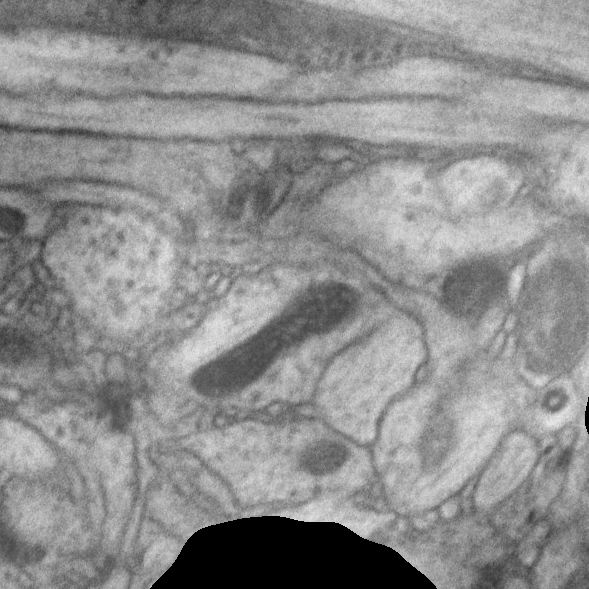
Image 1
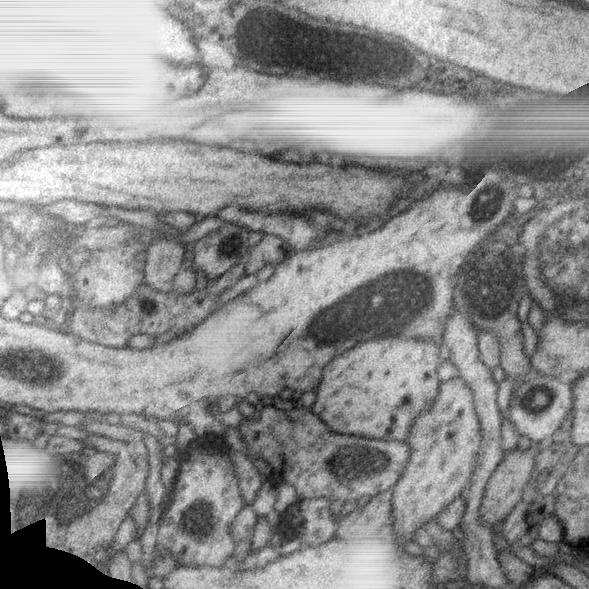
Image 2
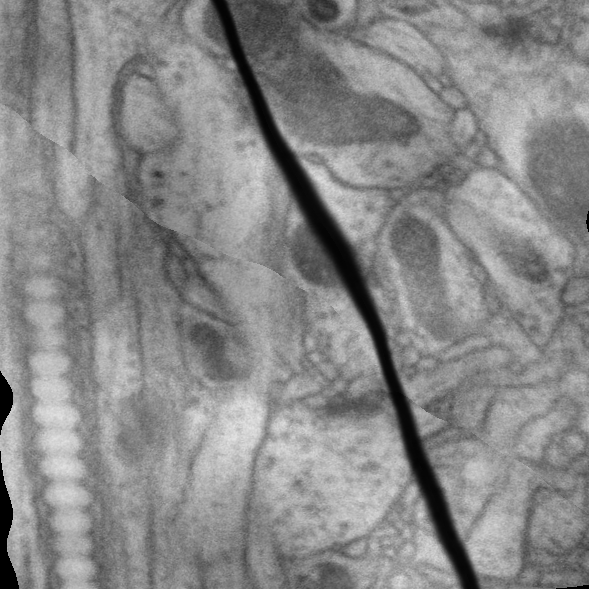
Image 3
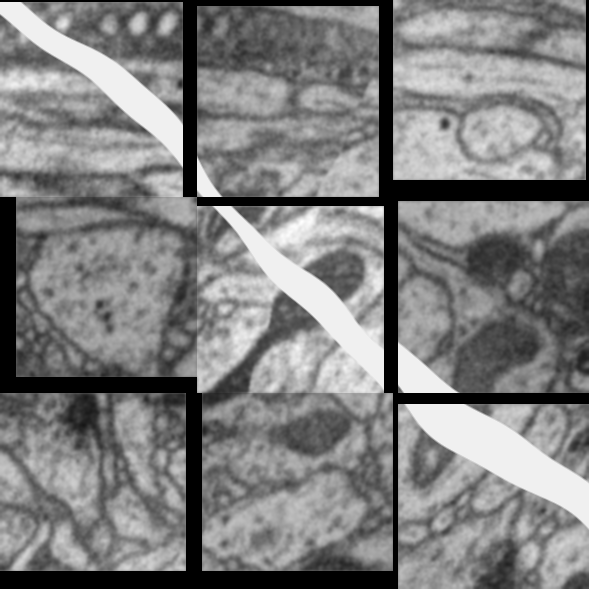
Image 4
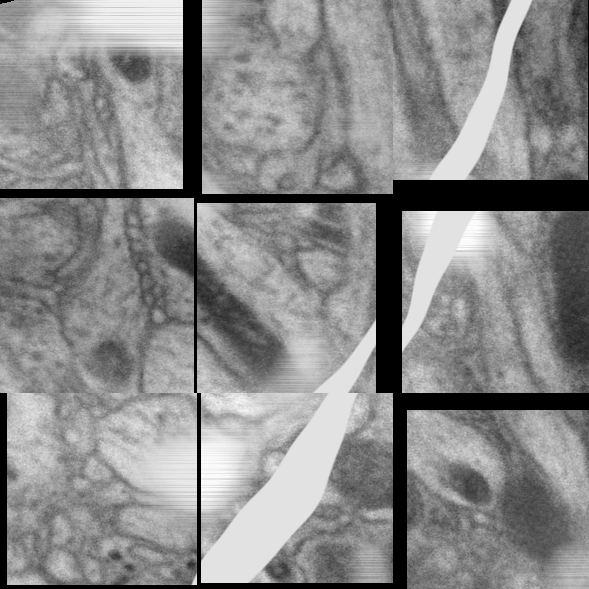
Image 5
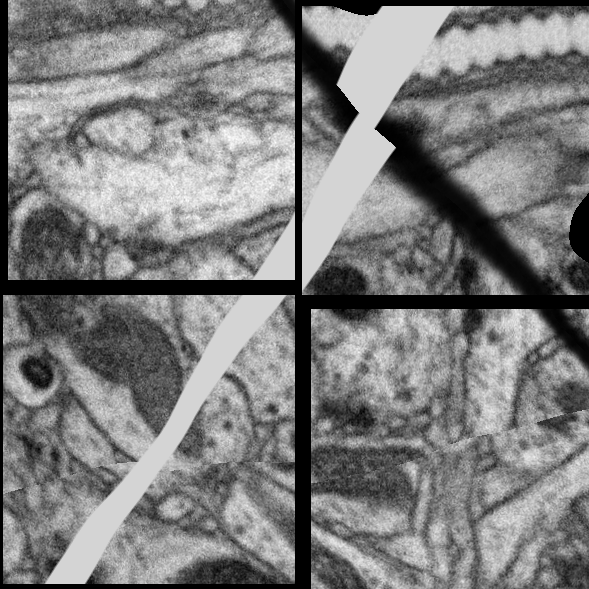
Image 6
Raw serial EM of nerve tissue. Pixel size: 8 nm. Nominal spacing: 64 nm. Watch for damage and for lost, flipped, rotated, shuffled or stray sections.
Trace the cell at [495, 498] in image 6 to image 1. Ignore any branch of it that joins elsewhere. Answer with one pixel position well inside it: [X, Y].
[165, 505]

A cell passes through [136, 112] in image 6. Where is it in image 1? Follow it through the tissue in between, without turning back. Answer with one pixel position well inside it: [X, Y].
[477, 185]

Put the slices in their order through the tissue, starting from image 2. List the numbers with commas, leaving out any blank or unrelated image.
2, 5, 1, 4, 3, 6

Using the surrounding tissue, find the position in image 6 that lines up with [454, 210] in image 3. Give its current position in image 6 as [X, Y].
[257, 489]

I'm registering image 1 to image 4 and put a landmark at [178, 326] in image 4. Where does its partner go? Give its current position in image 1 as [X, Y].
[183, 309]

